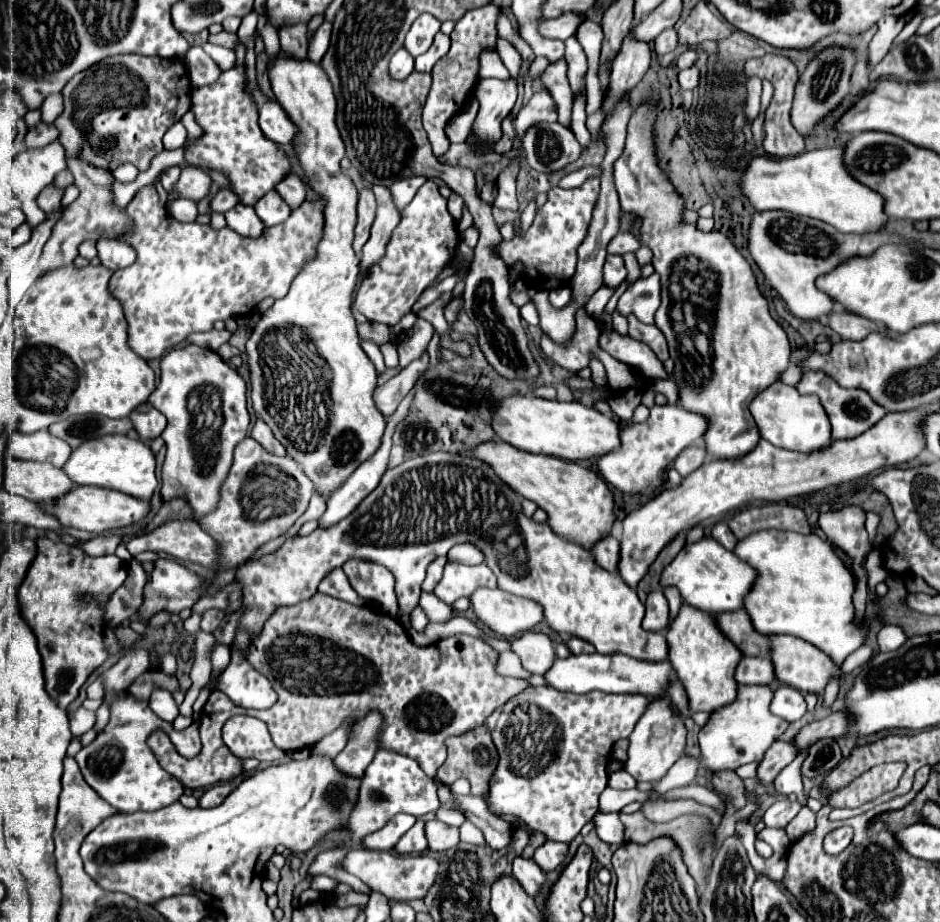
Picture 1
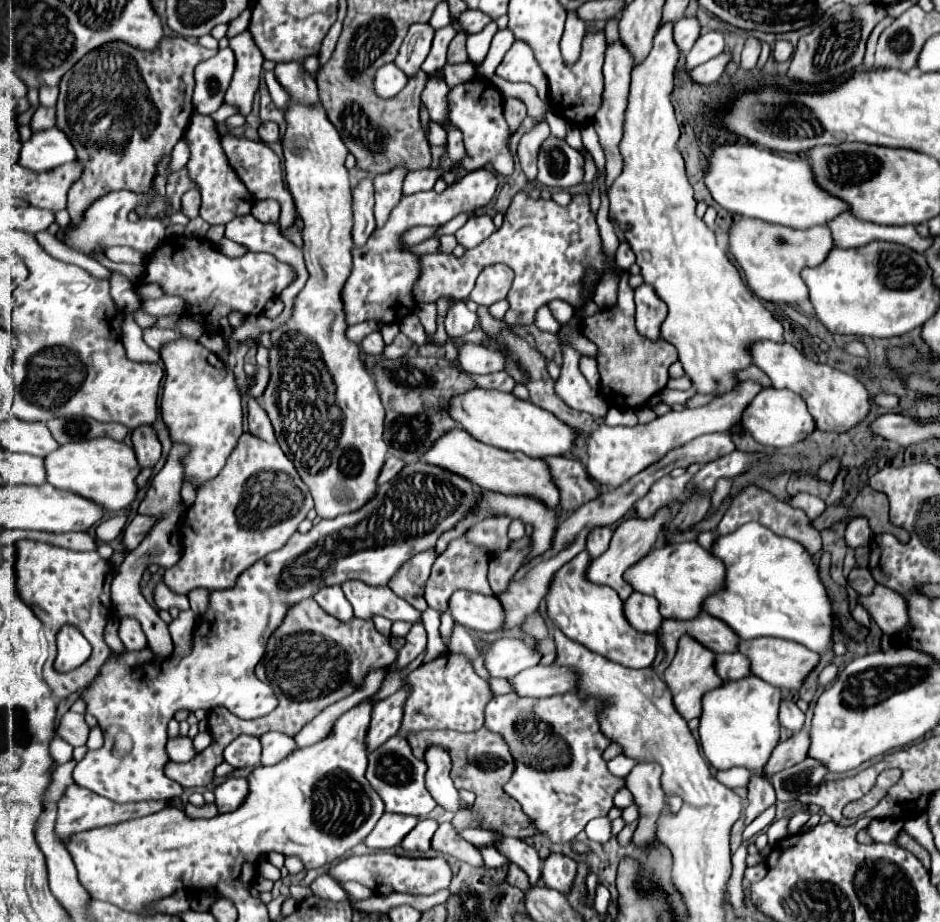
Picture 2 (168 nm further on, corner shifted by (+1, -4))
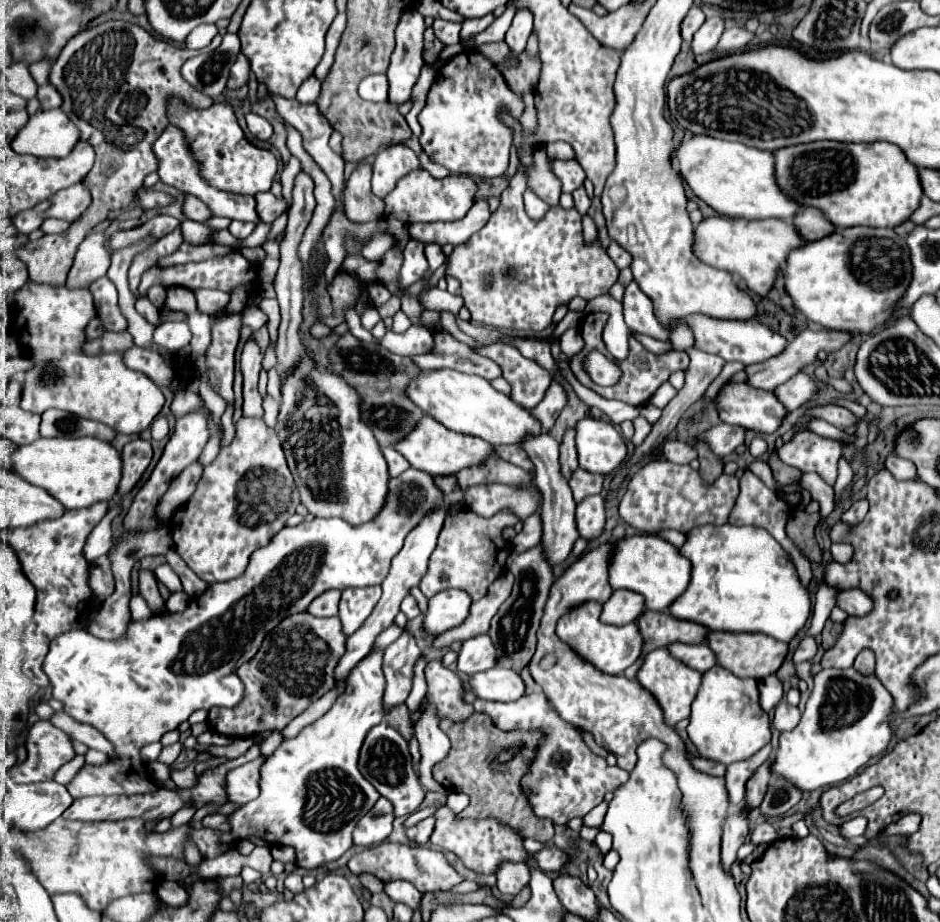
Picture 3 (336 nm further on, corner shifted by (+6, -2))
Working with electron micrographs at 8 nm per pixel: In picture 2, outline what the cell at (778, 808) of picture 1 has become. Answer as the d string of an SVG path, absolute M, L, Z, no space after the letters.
M778 819L778 821L774 821L768 827L768 839L770 839L770 843L776 843L778 839L786 837L786 823L788 823L788 819Z

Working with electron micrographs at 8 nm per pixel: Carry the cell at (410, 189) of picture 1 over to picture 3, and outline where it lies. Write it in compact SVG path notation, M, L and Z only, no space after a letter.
M469 49L449 59L437 73L419 123L423 133L419 143L429 159L447 167L451 173L475 177L501 177L509 167L509 149L513 145L513 129L501 119L507 113L519 119L525 105L513 95L499 69L479 51Z

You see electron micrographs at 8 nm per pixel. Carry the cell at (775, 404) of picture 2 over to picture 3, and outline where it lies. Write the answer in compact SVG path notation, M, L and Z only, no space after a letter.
M725 383L717 395L717 411L723 423L727 425L737 425L747 431L755 433L775 433L781 427L783 417L789 413L781 401L777 401L777 395L773 391L761 391L753 389L745 383Z

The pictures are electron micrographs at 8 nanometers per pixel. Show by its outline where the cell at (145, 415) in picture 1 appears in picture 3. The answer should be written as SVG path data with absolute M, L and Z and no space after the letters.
M137 437L123 447L123 451L121 451L123 477L119 483L119 495L125 495L135 487L135 483L141 479L143 471L149 467L151 457L153 457L153 447L147 439Z

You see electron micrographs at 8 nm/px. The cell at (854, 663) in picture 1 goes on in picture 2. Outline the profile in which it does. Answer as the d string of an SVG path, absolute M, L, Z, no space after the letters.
M833 664L827 666L818 676L818 684L822 687L831 684L838 676L838 671L838 668Z

